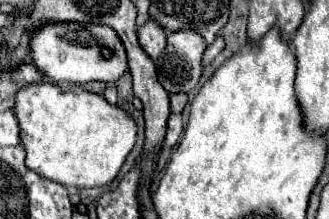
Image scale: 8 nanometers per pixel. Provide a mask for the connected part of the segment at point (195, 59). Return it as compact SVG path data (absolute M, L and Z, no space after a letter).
M175 31L167 35L167 47L155 61L161 85L171 93L189 93L201 77L201 55L205 43L195 31Z

